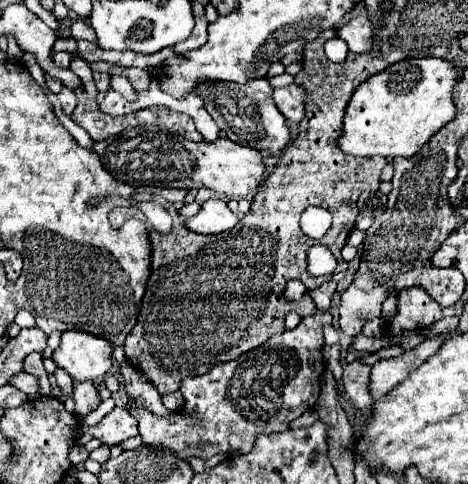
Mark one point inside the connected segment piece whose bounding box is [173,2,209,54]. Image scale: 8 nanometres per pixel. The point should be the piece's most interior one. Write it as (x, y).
(199, 33)

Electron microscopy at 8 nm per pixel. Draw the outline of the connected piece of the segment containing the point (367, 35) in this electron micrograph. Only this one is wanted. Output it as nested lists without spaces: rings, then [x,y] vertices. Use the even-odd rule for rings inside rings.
[[[357,16],[357,18],[351,18],[347,26],[339,28],[337,36],[347,42],[351,52],[363,54],[373,50],[373,32],[375,32],[375,26],[365,16]]]

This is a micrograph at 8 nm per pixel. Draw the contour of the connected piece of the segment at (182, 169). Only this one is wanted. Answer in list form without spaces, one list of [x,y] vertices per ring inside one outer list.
[[[135,126],[135,128],[125,128],[121,134],[107,138],[105,142],[95,142],[93,150],[101,158],[105,170],[115,176],[117,180],[131,184],[131,186],[165,186],[165,188],[211,188],[219,194],[231,196],[231,198],[245,198],[253,196],[259,188],[259,182],[265,172],[265,164],[261,158],[259,150],[241,146],[237,142],[231,142],[229,138],[217,138],[215,142],[191,142],[187,138],[181,138],[179,134],[161,130],[161,128],[145,128],[145,126]]]

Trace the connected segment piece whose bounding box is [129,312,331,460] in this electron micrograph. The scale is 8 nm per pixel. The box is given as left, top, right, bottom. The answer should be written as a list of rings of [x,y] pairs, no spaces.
[[[315,312],[301,320],[295,330],[285,330],[283,334],[271,336],[263,346],[239,356],[237,360],[225,362],[215,366],[211,372],[203,376],[189,376],[181,382],[181,392],[185,398],[183,412],[175,412],[171,418],[155,418],[149,412],[131,406],[129,412],[139,422],[139,434],[143,436],[143,444],[161,446],[173,450],[179,456],[199,456],[209,460],[221,452],[241,452],[249,454],[255,444],[255,436],[259,434],[273,434],[289,430],[291,420],[299,418],[303,412],[313,410],[319,398],[319,380],[325,370],[321,348],[323,348],[323,324],[331,322],[329,312]]]

